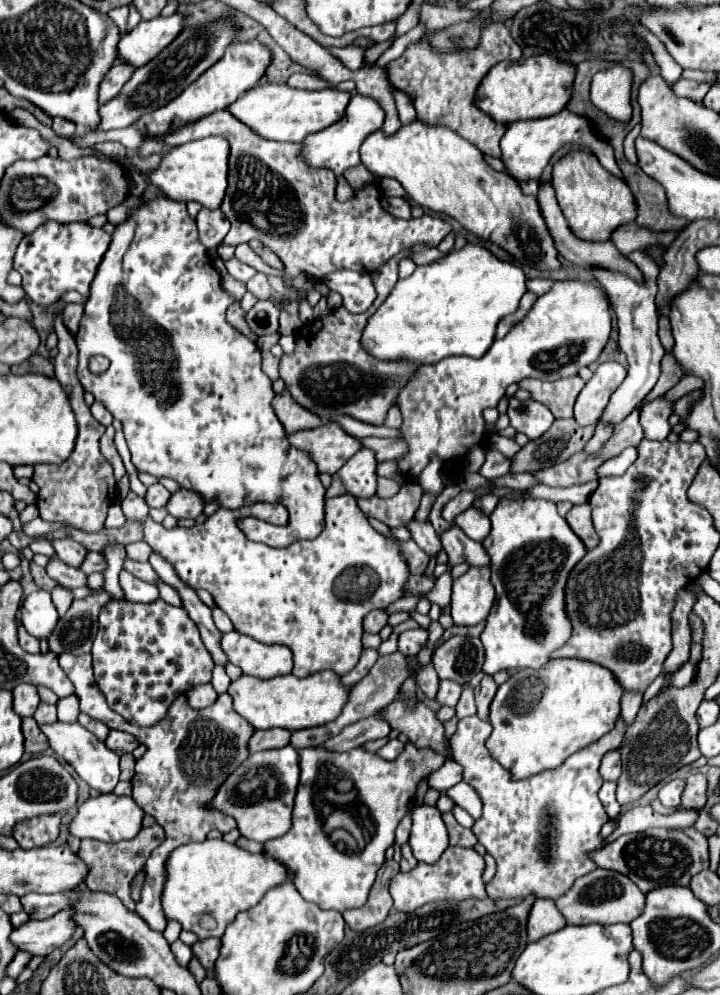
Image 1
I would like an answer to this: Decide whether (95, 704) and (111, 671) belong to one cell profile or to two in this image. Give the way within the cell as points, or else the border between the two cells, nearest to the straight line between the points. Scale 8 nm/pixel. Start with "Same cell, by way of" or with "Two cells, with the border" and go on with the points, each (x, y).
Two cells, with the border (96, 681), (98, 689), (105, 695), (112, 711), (121, 715), (132, 725), (145, 727)

